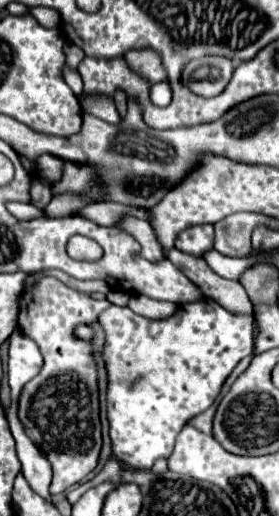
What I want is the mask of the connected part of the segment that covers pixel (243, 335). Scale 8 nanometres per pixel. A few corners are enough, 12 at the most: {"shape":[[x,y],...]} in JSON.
{"shape":[[212,299],[100,313],[112,451],[168,459],[252,353]]}

